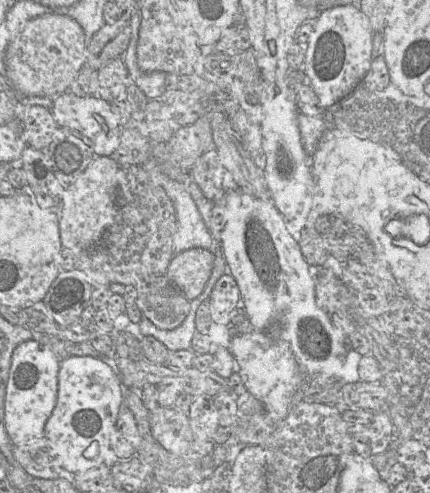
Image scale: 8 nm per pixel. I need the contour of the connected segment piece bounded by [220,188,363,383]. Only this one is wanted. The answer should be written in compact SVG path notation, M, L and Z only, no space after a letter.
M239 188L226 190L225 214L222 221L220 247L226 268L235 278L241 292L246 318L256 332L273 333L285 342L301 371L309 375L326 375L341 383L359 382L358 366L362 355L350 349L345 336L333 325L328 315L317 306L311 268L305 261L296 233L284 219L269 197L260 197Z

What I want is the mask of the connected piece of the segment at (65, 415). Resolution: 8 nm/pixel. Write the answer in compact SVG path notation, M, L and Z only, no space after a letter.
M71 356L60 360L56 405L44 426L44 436L52 443L64 474L71 477L105 465L106 451L110 448L119 458L133 457L138 450L138 429L133 414L125 405L125 388L114 359L106 356Z

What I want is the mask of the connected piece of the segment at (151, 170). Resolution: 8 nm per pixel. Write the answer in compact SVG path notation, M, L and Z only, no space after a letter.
M150 159L142 166L150 177L165 190L176 211L174 254L191 248L210 250L214 243L213 236L204 223L187 187L164 174L160 169L160 163L155 159Z

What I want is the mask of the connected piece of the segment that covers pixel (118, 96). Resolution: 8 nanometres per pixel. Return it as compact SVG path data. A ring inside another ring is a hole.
M117 57L98 71L99 89L97 97L107 101L123 101L127 87L131 82L130 75L122 57Z

